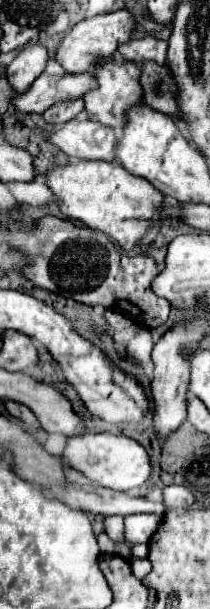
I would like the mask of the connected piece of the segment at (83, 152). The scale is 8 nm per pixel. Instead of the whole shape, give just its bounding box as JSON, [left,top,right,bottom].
[49,118,113,160]

